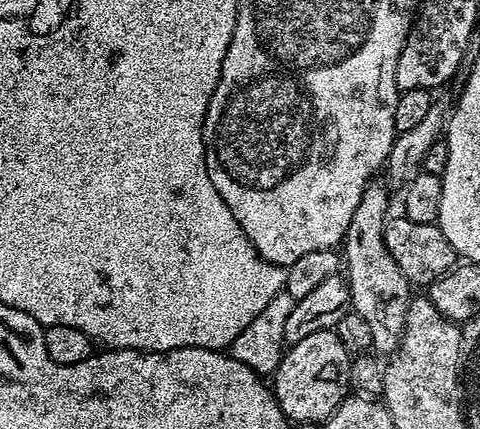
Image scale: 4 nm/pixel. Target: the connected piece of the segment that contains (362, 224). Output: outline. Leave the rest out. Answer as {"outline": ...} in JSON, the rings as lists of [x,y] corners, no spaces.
{"outline":[[[369,182],[363,189],[342,242],[342,257],[351,310],[361,315],[369,324],[373,350],[377,354],[390,355],[405,334],[412,285],[398,267],[393,254],[386,250],[384,222],[388,219],[388,193],[382,184],[376,182]]]}

